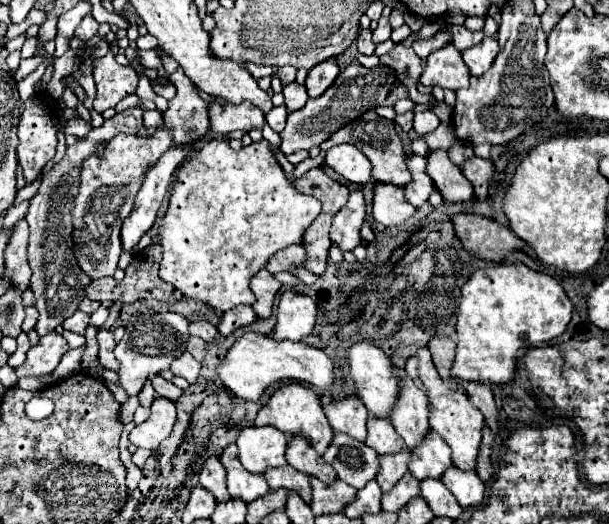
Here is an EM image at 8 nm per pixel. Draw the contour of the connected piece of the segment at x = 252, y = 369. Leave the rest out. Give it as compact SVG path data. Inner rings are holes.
M245 333L235 345L227 351L223 363L217 369L225 387L241 399L259 401L263 391L279 381L297 381L319 387L323 391L331 391L335 385L335 363L323 349L311 347L307 343L295 341L275 341L267 335Z

